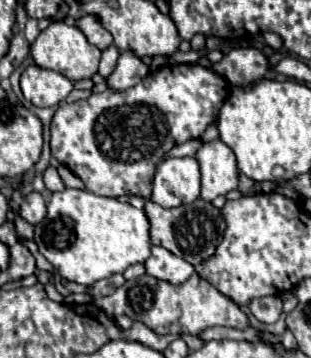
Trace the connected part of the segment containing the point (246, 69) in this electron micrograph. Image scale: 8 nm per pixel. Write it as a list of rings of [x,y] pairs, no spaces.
[[[237,48],[231,50],[221,62],[211,66],[211,70],[223,76],[231,86],[247,86],[267,74],[271,68],[267,56],[257,48]]]

